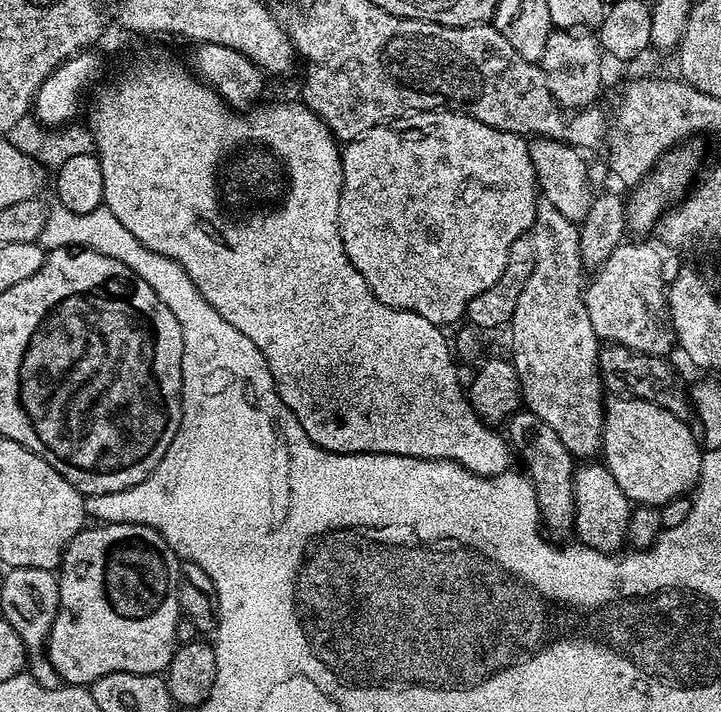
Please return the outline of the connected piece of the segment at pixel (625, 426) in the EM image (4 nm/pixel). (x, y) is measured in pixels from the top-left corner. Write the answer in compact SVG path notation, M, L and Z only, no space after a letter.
M627 395L617 396L607 401L604 409L604 443L602 445L602 462L614 474L614 482L622 486L622 494L633 505L650 504L659 506L676 500L680 496L688 496L700 481L700 458L702 444L697 433L684 425L679 416L670 414L649 400L637 400Z

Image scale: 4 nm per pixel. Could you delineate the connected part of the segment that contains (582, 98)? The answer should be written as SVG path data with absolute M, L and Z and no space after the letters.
M553 30L550 38L546 38L546 50L542 50L542 58L538 61L546 78L546 86L553 100L564 110L579 110L593 107L600 96L600 75L604 72L604 60L599 39L592 34L581 34L576 30Z

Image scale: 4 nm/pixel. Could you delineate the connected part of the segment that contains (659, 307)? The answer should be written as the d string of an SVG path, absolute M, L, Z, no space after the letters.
M620 243L610 254L610 258L606 258L606 262L602 262L602 266L591 273L592 281L589 284L587 281L582 295L590 318L590 326L601 341L620 344L630 352L667 357L668 351L674 348L674 333L668 314L664 260L660 257L661 249L656 248L651 248L648 244Z

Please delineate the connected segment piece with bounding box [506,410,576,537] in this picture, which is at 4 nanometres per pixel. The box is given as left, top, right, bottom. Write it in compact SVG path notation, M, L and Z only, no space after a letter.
M518 410L513 416L508 417L507 428L506 436L511 447L515 451L516 448L520 451L520 456L524 459L525 466L528 467L526 475L534 486L541 525L553 537L564 536L567 532L569 535L576 527L574 482L572 481L574 457L572 453L564 445L562 438L558 438L558 434L554 434L554 430L550 430L550 426L546 422L542 422L542 418L538 418L538 414L533 412Z

